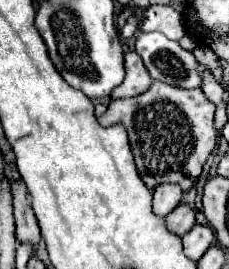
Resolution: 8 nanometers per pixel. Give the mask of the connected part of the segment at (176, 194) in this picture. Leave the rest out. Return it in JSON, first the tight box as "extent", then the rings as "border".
{"extent":[154,184,182,216],"border":[[[160,184],[154,188],[154,212],[158,216],[168,216],[182,200],[182,188],[178,184]]]}

